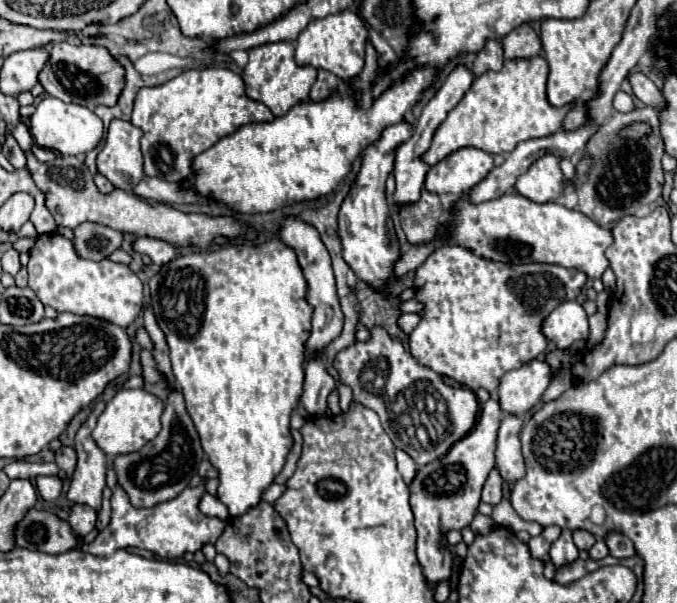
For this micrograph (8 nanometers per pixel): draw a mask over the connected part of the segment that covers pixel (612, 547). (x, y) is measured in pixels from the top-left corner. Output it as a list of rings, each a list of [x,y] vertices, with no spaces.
[[[609,532],[605,536],[605,544],[609,548],[609,554],[615,556],[615,558],[629,558],[629,556],[635,554],[633,542],[621,532]]]

